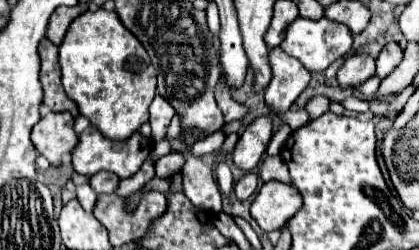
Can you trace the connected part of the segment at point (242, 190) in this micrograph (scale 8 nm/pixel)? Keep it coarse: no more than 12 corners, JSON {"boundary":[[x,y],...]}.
{"boundary":[[250,171],[234,185],[238,199],[256,191],[258,173]]}

